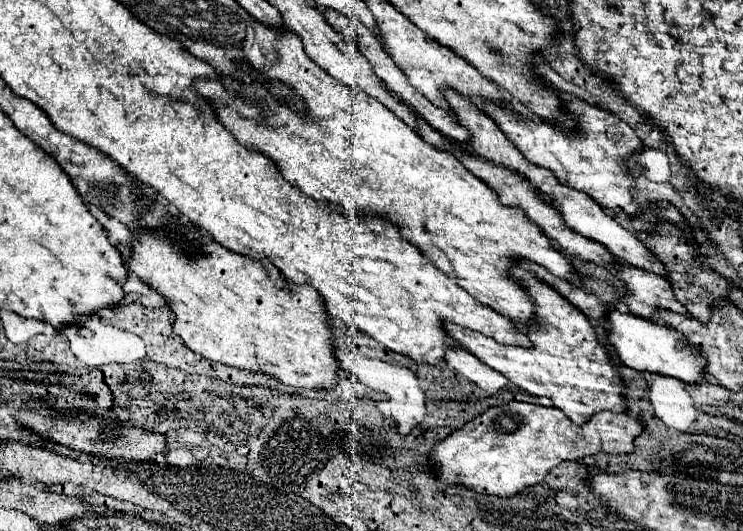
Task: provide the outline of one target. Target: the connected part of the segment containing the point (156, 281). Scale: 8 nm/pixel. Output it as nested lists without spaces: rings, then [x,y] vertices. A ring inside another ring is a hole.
[[[179,225],[179,229],[171,229],[171,235],[169,229],[165,233],[165,227],[161,231],[141,229],[131,243],[127,269],[165,297],[175,315],[173,331],[191,351],[237,369],[269,373],[291,387],[329,389],[335,385],[339,367],[333,357],[333,339],[321,295],[311,285],[287,281],[269,259],[249,259],[219,245],[193,225]]]

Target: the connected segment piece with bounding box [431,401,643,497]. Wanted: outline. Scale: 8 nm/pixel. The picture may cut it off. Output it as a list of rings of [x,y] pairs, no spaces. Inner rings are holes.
[[[511,401],[507,405],[489,407],[463,429],[441,439],[431,455],[441,491],[449,483],[465,483],[467,487],[477,489],[477,493],[511,497],[529,485],[541,483],[541,479],[563,461],[577,461],[599,451],[631,453],[633,441],[641,433],[643,421],[629,411],[595,413],[589,417],[589,423],[577,425],[557,407]]]

